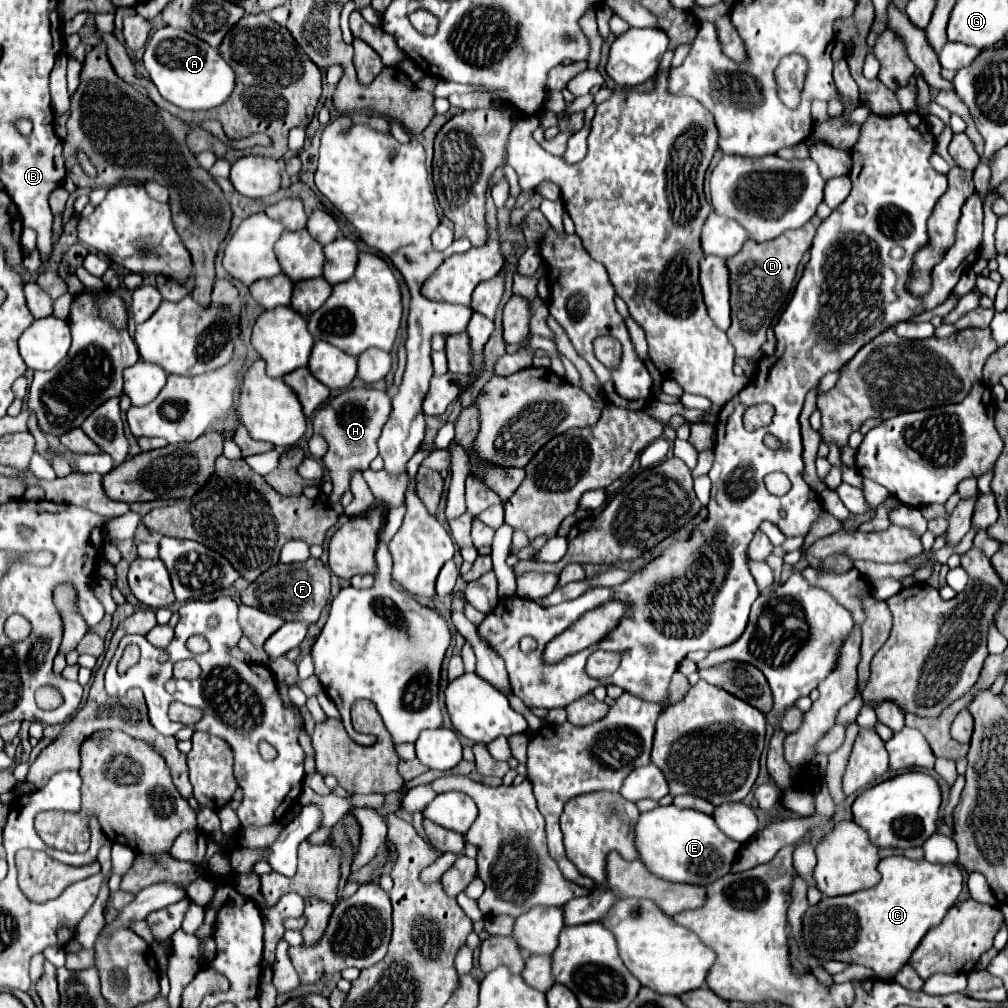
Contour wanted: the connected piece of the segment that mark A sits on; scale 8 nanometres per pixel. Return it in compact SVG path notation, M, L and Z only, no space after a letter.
M166 25L154 31L146 43L144 65L160 95L182 109L200 111L218 107L234 91L234 69L222 59L218 49L210 47L206 41L184 29Z

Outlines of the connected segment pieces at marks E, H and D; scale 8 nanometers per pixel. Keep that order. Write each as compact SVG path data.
M668 805L640 815L636 823L636 847L640 849L642 863L658 877L674 883L710 885L730 871L740 843L726 837L710 815L696 809Z
M354 387L342 391L328 401L326 407L320 407L312 417L312 429L316 435L324 437L328 443L328 453L324 455L324 465L332 475L333 489L328 495L332 505L340 503L340 497L350 489L350 478L356 471L366 471L370 461L378 455L378 439L382 427L392 413L392 399L386 391Z
M814 215L808 225L782 233L772 241L756 243L750 239L740 253L728 259L732 273L732 325L726 335L736 349L736 357L744 357L748 361L760 361L764 357L762 345L766 343L766 331L772 325L772 317L778 315L788 299L788 293L796 279L796 267L804 253L810 249L818 225L820 219Z

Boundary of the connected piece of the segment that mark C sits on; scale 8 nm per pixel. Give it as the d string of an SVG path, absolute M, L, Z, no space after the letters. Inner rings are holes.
M890 855L884 857L878 865L882 875L876 887L856 891L852 895L842 897L824 897L818 905L812 905L804 915L804 943L808 953L820 959L838 959L844 963L858 963L870 967L878 979L892 979L910 959L910 953L922 941L930 927L942 923L948 909L956 903L962 891L962 873L958 865L942 865L930 863L926 859L912 861L904 855Z

